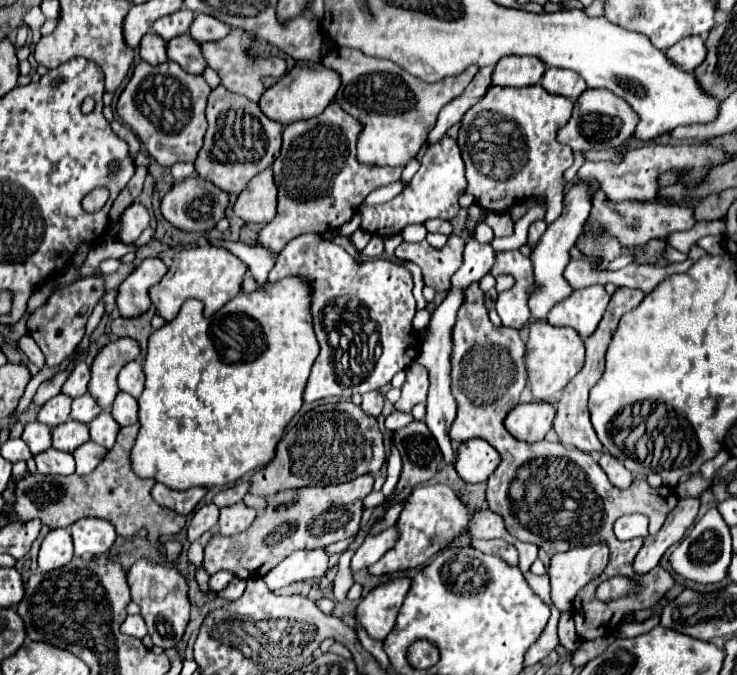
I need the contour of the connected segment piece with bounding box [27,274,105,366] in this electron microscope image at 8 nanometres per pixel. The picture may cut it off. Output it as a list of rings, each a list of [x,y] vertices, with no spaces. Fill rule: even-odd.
[[[97,274],[91,278],[75,280],[69,286],[57,288],[41,308],[37,308],[33,314],[29,314],[27,330],[39,344],[41,352],[45,354],[47,366],[59,366],[61,360],[67,358],[77,348],[77,344],[85,336],[87,318],[91,316],[93,308],[101,302],[103,296],[105,296],[105,278],[101,274]]]

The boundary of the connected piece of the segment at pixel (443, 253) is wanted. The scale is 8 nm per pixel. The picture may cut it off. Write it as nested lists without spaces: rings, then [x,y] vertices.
[[[449,236],[443,248],[433,248],[427,240],[419,244],[401,242],[395,250],[399,260],[411,260],[423,270],[425,286],[431,286],[435,292],[451,292],[449,278],[463,264],[465,240],[459,236]]]

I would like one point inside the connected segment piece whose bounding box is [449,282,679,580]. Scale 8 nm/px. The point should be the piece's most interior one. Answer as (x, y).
(548, 495)

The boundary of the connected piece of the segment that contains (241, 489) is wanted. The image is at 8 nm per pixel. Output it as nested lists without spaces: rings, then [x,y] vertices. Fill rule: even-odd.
[[[243,480],[243,482],[237,484],[237,486],[231,486],[231,488],[221,490],[221,492],[213,498],[213,502],[215,502],[217,508],[225,508],[225,506],[231,506],[231,504],[241,502],[245,494],[247,494],[247,480]]]

